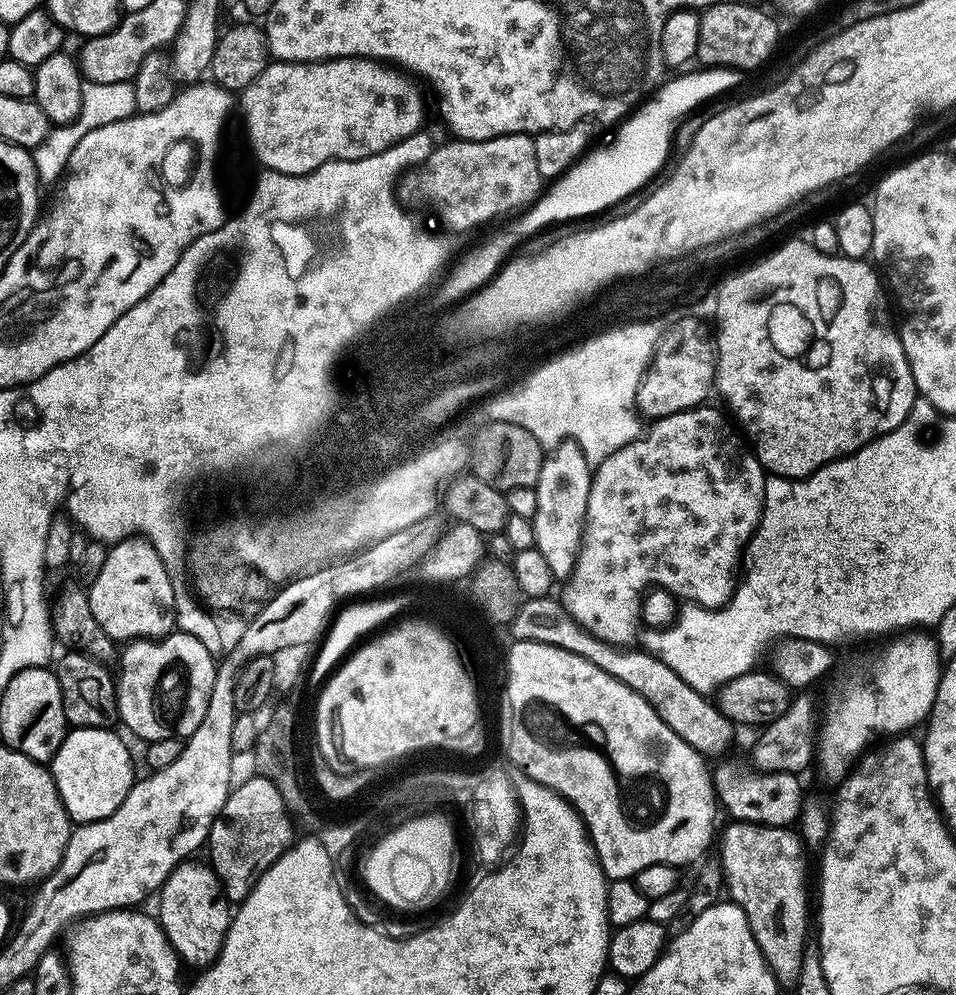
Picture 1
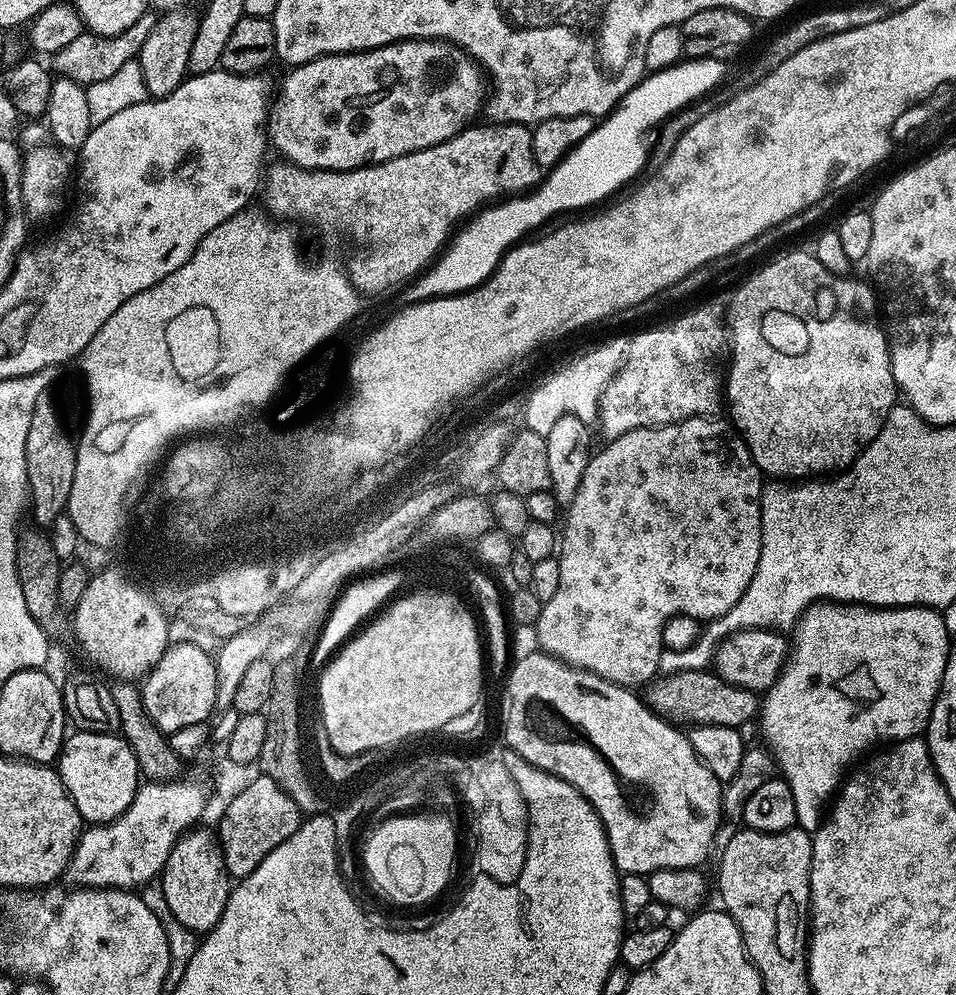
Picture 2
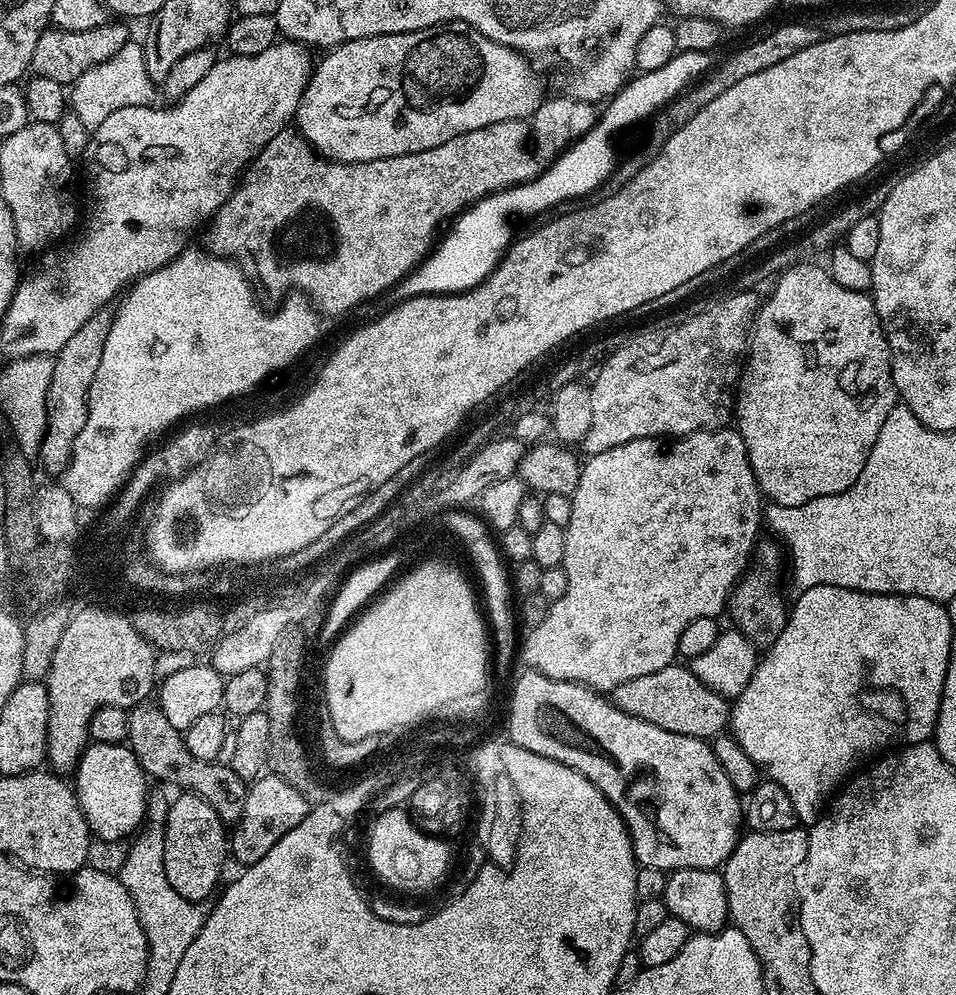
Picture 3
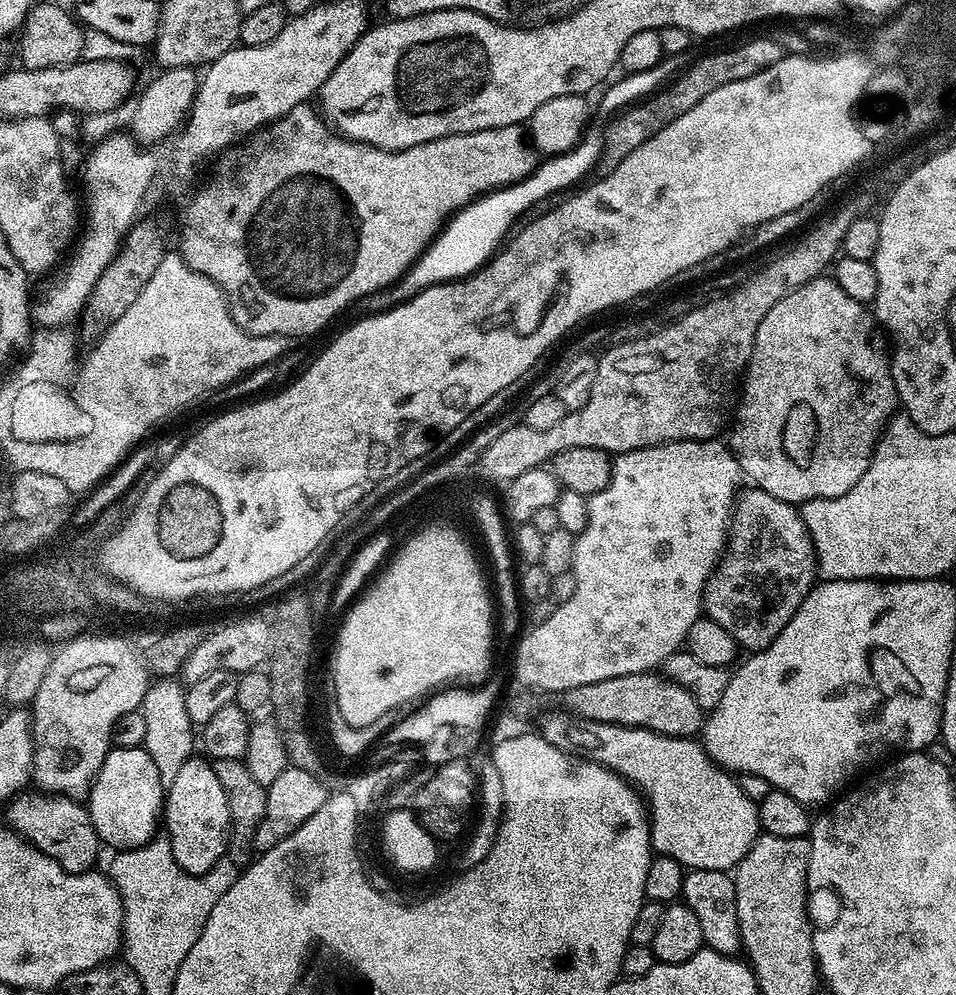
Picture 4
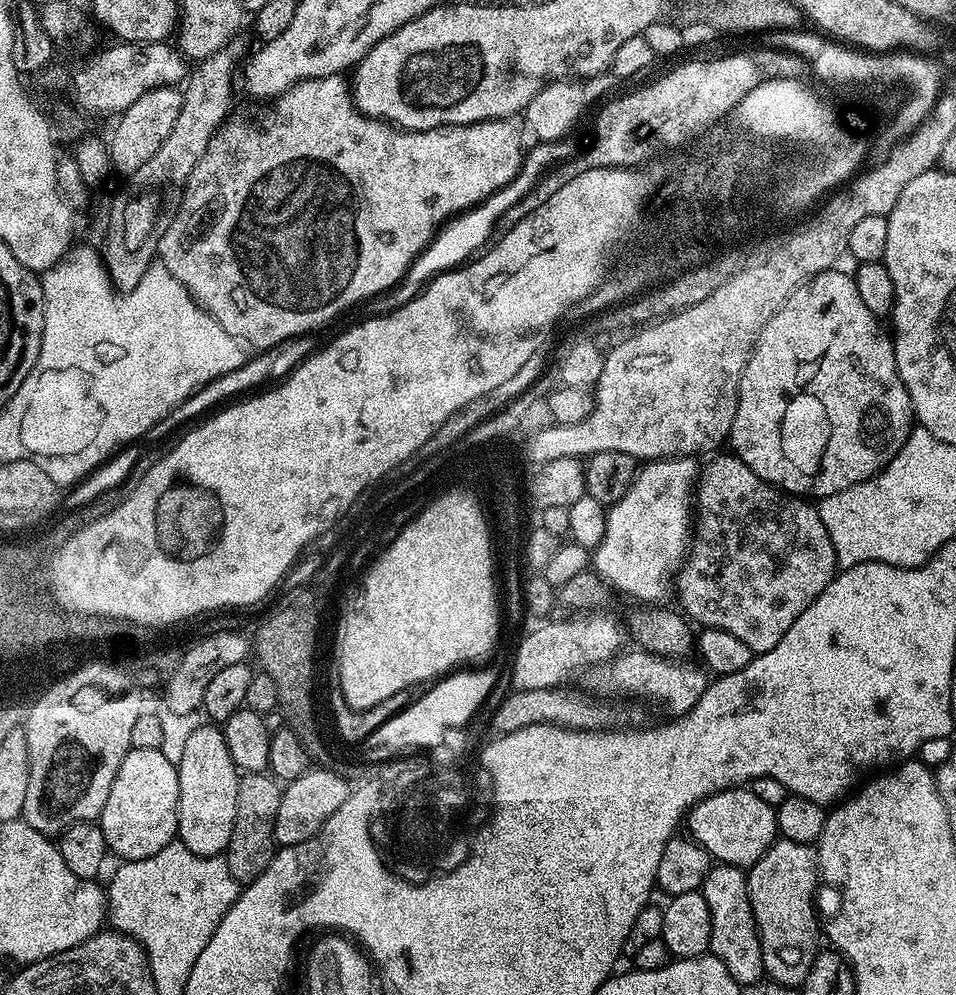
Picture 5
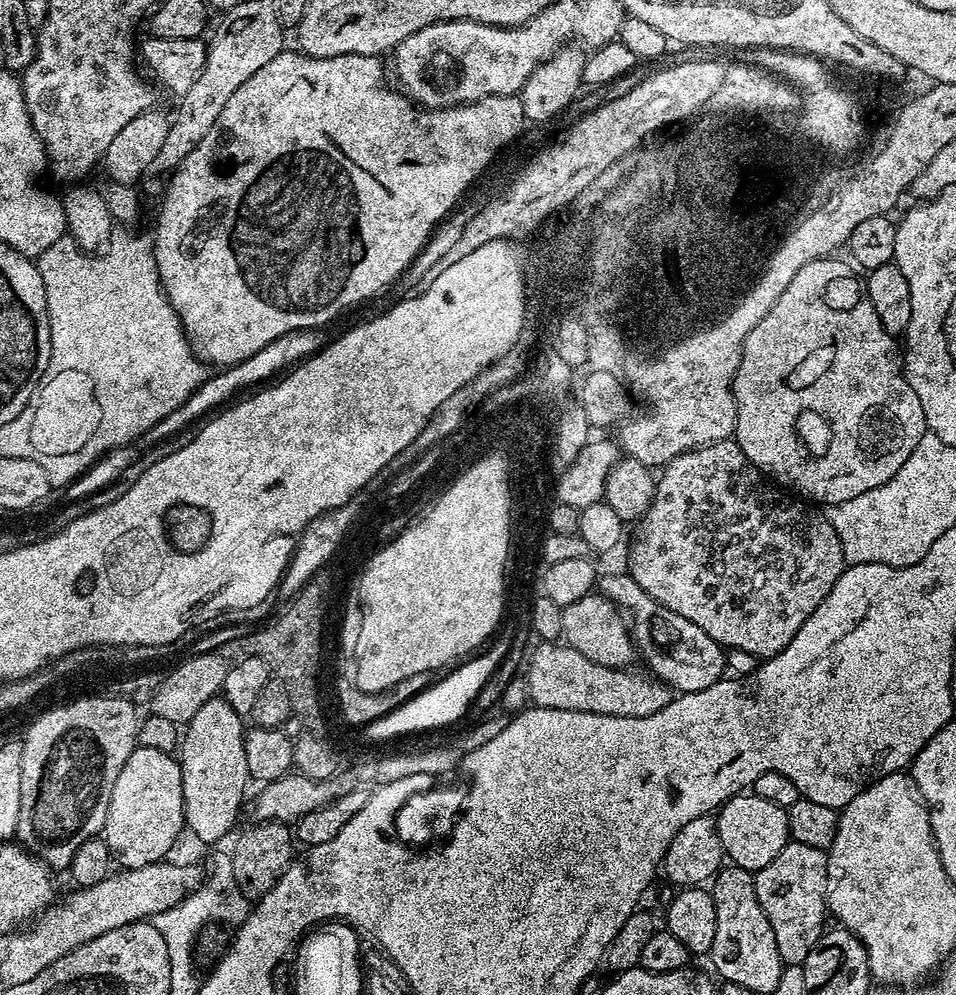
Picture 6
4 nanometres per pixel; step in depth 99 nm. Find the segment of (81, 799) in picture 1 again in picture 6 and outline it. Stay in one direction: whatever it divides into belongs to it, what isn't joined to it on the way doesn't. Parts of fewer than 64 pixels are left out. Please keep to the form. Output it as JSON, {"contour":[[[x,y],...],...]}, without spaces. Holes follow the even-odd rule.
{"contour":[[[137,746],[126,758],[110,794],[102,838],[121,869],[161,863],[185,831],[182,774],[175,755]]]}

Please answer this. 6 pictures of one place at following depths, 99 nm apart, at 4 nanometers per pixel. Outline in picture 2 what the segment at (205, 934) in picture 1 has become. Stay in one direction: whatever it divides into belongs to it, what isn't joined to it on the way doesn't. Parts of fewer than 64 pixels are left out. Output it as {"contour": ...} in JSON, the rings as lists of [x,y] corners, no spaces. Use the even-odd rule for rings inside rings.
{"contour":[[[196,826],[178,838],[178,842],[170,850],[164,863],[164,870],[159,877],[158,885],[164,894],[164,907],[170,913],[171,919],[186,927],[195,934],[206,934],[222,918],[222,910],[226,910],[226,902],[230,891],[230,877],[220,849],[220,841],[204,829]]]}

